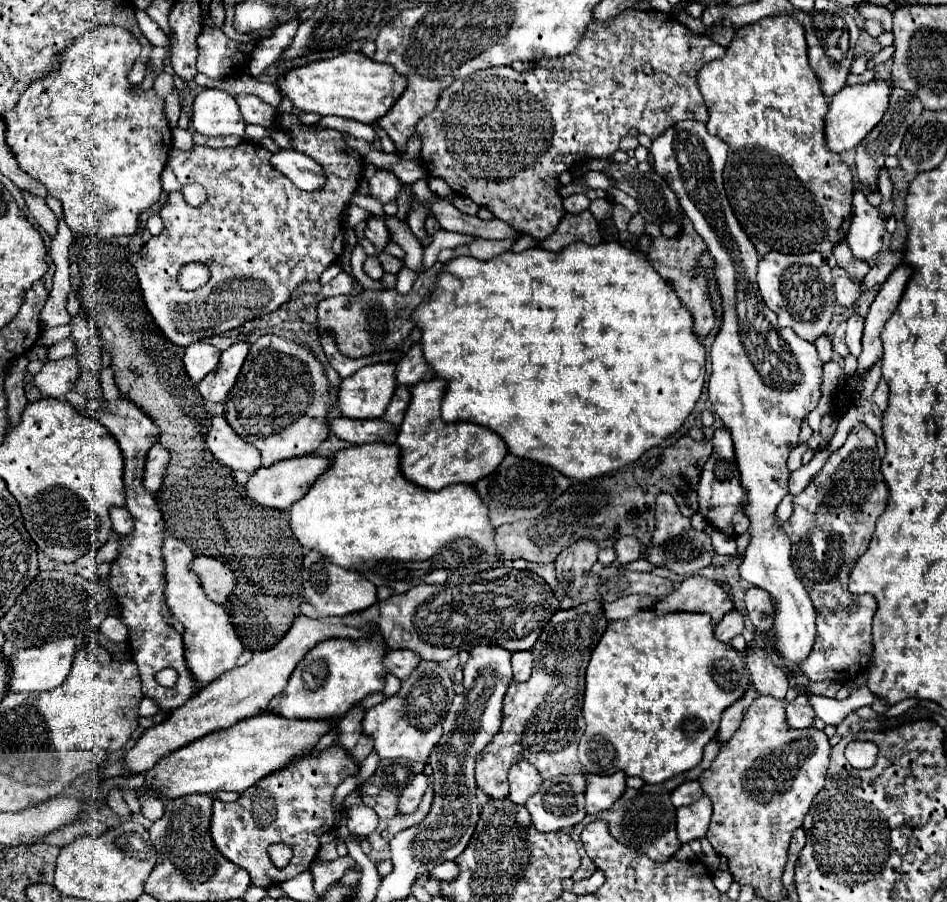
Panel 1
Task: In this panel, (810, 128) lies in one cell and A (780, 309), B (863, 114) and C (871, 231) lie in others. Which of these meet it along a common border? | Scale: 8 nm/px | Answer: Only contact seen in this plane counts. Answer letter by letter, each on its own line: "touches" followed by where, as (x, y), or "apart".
A: touches (795, 253)
B: touches (824, 131)
C: touches (850, 212)

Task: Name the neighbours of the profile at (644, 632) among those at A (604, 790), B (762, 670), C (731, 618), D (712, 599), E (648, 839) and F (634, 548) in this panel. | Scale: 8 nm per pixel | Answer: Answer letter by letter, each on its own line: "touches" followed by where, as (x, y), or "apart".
A: touches (607, 774)
B: touches (748, 669)
C: touches (718, 638)
D: touches (685, 611)
E: touches (685, 771)
F: apart

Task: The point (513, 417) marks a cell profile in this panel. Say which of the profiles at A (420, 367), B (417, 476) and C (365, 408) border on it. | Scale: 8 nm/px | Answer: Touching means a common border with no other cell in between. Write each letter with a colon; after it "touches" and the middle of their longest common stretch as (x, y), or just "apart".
A: touches (425, 358)
B: touches (466, 420)
C: apart

